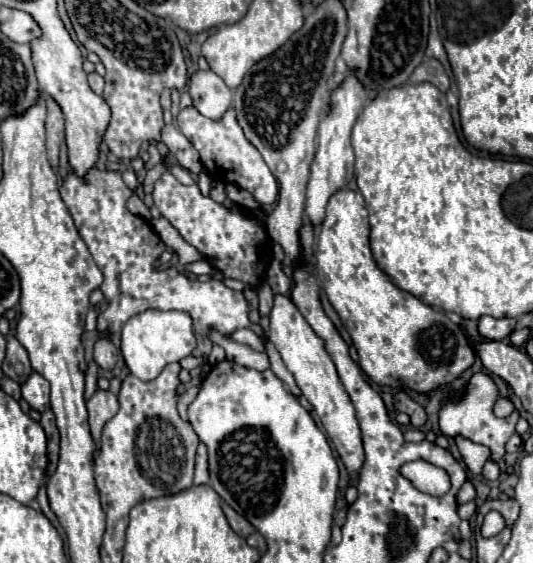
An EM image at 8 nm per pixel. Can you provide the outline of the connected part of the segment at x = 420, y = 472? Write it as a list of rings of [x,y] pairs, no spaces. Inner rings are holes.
[[[415,460],[401,466],[401,474],[421,492],[443,496],[451,487],[447,474],[441,468],[435,468],[433,464],[427,464],[423,460]]]

